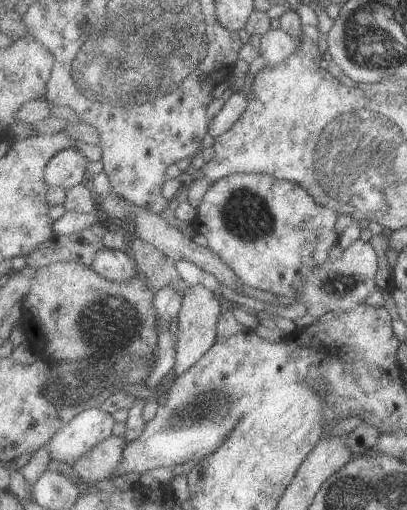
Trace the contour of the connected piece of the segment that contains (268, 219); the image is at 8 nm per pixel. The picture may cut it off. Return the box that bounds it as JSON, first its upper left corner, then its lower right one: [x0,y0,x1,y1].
[196,173,340,311]

